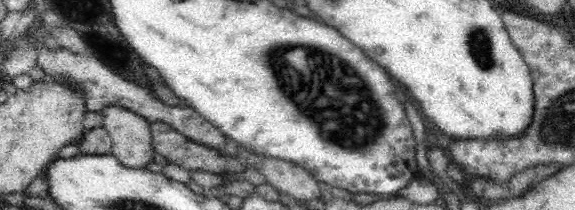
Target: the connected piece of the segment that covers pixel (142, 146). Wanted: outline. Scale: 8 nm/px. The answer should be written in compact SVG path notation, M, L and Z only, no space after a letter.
M106 105L100 110L103 114L102 127L111 137L111 154L129 168L145 169L153 162L150 123L124 105Z

